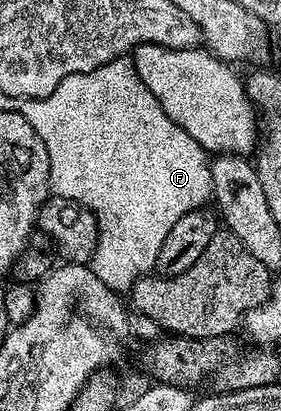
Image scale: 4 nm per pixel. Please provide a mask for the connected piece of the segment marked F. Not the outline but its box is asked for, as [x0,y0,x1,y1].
[18,57,213,292]

